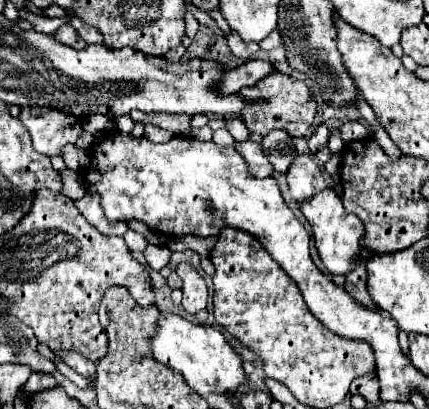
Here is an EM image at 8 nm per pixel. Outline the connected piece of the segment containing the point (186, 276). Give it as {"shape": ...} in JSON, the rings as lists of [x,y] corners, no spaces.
{"shape":[[[181,263],[181,265],[185,265],[185,267],[177,269],[179,277],[183,279],[183,301],[181,301],[181,307],[187,313],[195,315],[197,311],[207,307],[207,285],[191,265],[187,265],[187,263]]]}

